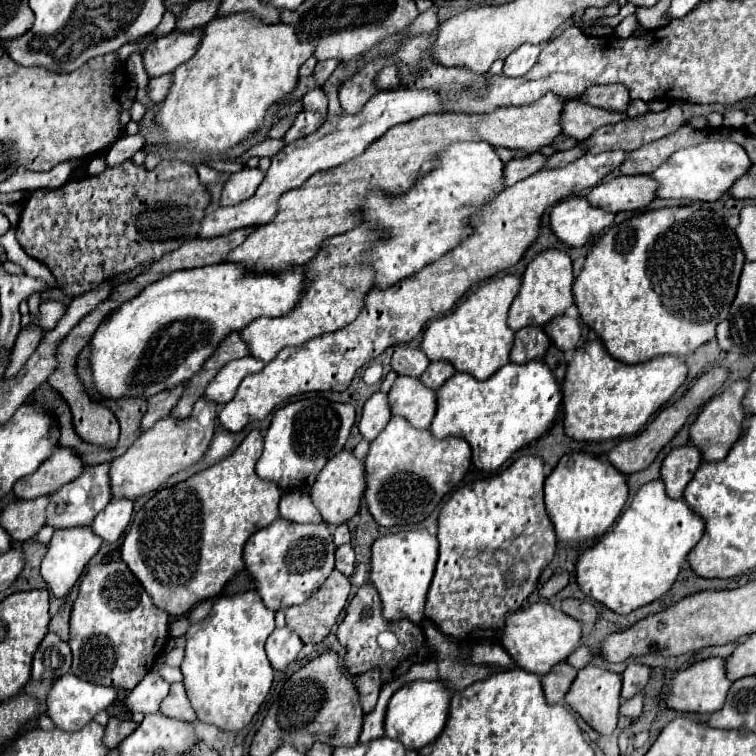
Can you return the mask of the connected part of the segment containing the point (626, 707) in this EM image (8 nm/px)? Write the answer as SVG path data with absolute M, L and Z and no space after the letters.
M638 693L638 695L634 695L632 699L624 701L624 703L620 705L620 715L626 715L626 717L636 719L636 717L642 713L642 699L644 699L644 693Z

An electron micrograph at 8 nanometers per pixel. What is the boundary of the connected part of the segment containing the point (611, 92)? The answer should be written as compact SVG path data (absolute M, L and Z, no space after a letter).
M592 85L592 89L586 89L586 93L578 97L578 101L602 107L606 111L624 113L628 109L630 95L624 85Z

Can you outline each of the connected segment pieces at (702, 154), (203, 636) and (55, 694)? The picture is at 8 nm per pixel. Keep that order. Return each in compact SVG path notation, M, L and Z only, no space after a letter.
M706 141L696 147L686 147L674 153L652 177L660 183L658 197L664 199L692 199L692 201L718 201L748 169L752 161L748 153L734 141Z
M246 591L234 597L220 597L214 603L208 617L202 619L200 623L194 623L188 629L182 675L188 699L196 711L198 721L212 723L222 731L240 731L252 721L272 685L274 669L270 667L270 661L264 653L264 643L272 631L274 631L274 613L264 607L256 591Z
M66 673L64 677L56 679L52 689L48 691L46 713L54 721L54 725L58 725L58 729L62 729L62 731L78 731L80 727L90 723L98 711L104 711L114 699L116 699L116 689L94 685L94 683L78 679L72 673Z

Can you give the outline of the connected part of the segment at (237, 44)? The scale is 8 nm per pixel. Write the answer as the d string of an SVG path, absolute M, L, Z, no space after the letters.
M232 13L232 17L216 17L206 25L202 43L192 59L174 69L174 83L168 97L158 105L156 121L170 139L170 149L186 149L200 155L224 153L236 143L250 137L264 121L270 105L282 101L298 83L300 65L314 53L314 45L296 39L290 25L262 23L252 13Z

